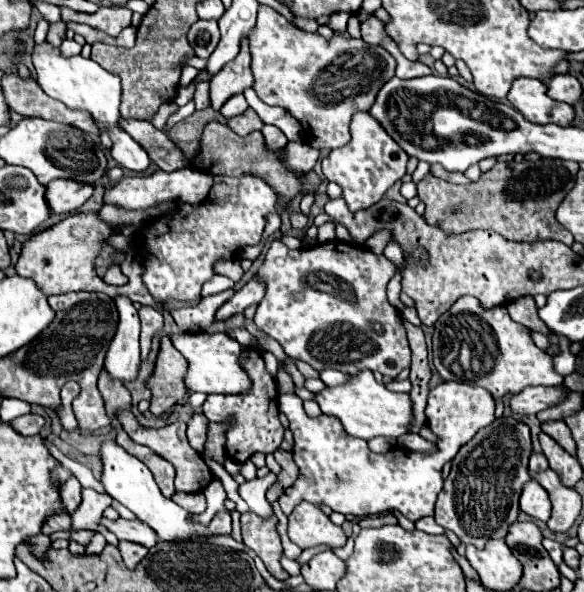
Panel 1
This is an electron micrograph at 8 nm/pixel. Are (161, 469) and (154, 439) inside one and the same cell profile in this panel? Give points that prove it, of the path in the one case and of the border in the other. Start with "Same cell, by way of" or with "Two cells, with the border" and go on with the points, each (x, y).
Two cells, with the border (144, 446), (147, 446), (158, 456), (170, 462), (175, 468), (175, 489), (177, 491)

